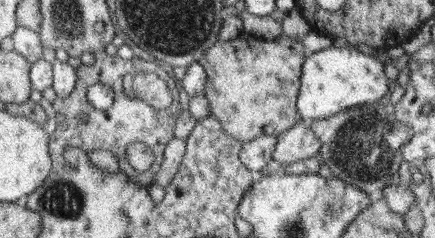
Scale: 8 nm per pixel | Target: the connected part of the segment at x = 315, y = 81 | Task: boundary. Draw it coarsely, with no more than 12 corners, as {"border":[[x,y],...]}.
{"border":[[331,45],[305,57],[301,121],[379,102],[380,59]]}

